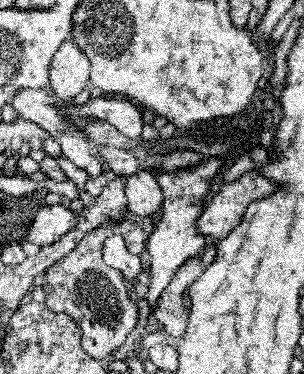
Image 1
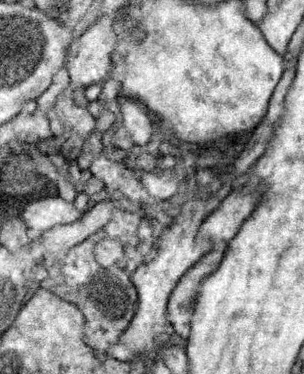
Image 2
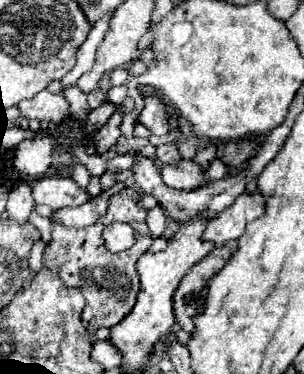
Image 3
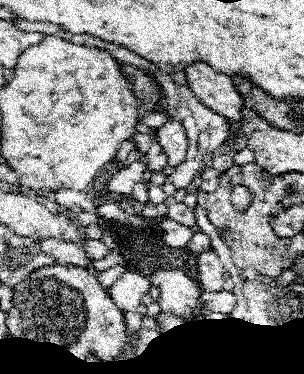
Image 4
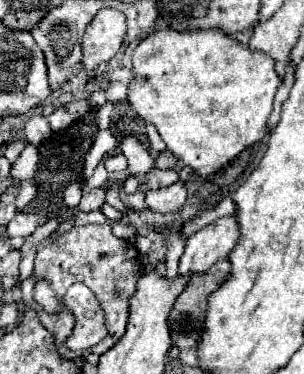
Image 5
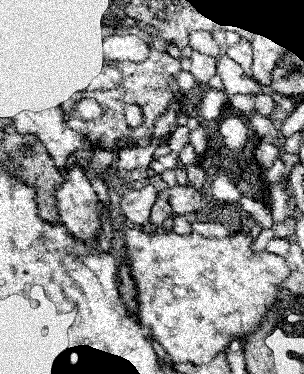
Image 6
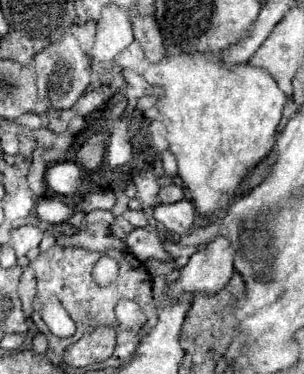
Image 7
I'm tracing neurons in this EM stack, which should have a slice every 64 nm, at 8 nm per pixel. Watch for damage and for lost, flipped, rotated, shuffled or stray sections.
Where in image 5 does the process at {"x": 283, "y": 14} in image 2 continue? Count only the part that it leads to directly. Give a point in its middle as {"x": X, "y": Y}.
{"x": 277, "y": 37}

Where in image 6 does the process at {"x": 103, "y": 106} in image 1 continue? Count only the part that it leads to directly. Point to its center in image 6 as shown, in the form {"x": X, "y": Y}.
{"x": 184, "y": 200}

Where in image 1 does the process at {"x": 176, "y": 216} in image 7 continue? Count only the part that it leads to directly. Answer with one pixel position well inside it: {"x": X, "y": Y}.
{"x": 144, "y": 196}

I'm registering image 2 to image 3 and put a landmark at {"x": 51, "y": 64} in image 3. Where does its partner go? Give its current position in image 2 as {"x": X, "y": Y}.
{"x": 27, "y": 84}

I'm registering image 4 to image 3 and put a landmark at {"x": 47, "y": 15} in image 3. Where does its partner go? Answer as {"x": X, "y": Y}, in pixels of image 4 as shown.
{"x": 35, "y": 302}

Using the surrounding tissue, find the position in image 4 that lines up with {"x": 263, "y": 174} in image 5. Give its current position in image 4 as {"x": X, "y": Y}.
{"x": 144, "y": 45}

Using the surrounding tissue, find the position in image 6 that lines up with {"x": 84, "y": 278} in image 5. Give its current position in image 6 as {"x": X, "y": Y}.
{"x": 122, "y": 90}

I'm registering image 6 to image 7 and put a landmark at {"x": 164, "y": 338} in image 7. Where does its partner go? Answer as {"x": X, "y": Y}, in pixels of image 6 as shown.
{"x": 44, "y": 125}

